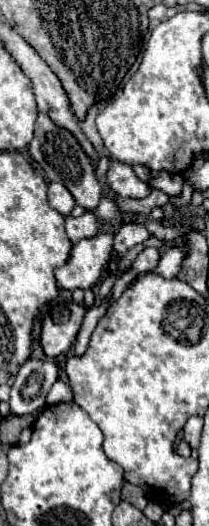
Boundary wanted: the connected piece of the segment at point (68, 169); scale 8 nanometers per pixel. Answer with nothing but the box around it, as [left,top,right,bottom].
[29,112,101,210]

